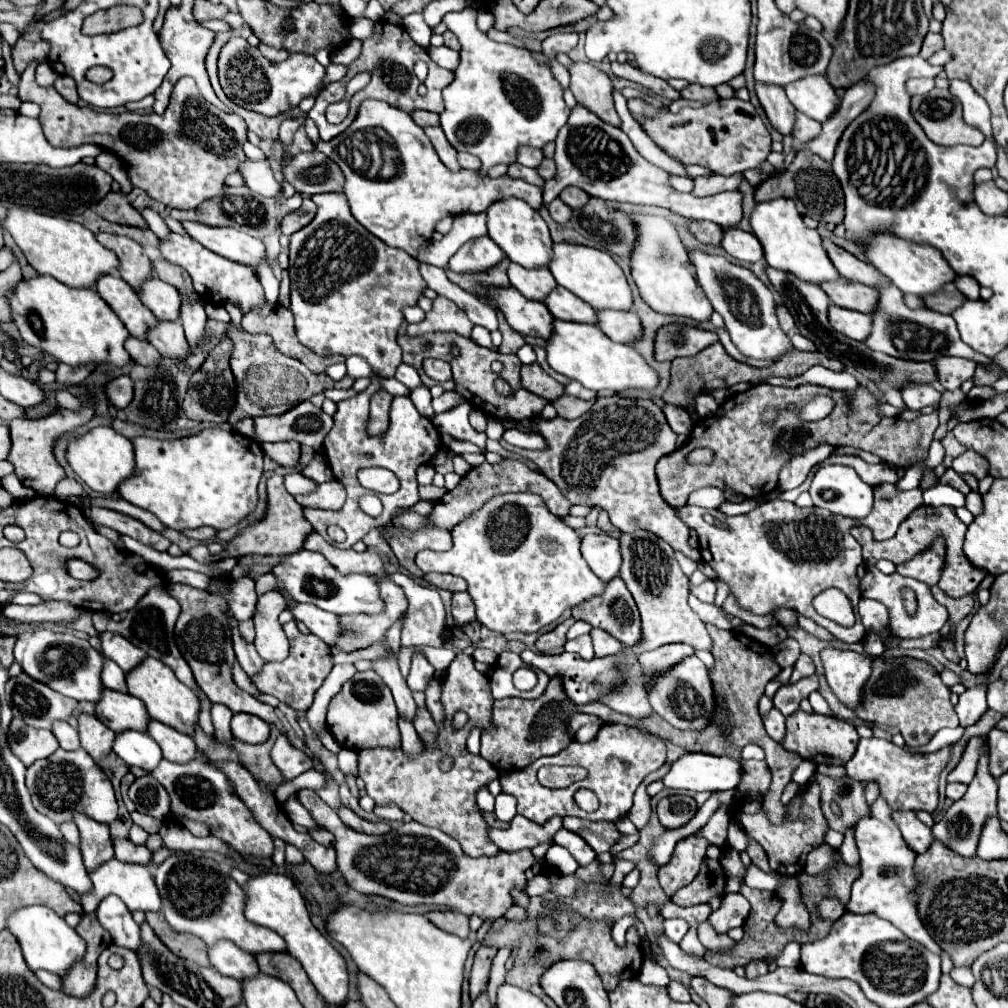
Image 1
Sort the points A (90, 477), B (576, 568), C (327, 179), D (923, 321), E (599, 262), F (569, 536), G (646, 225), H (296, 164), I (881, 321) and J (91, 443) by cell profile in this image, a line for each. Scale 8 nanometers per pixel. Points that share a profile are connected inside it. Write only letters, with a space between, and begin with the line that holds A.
A J
B F
C H
D I
E
G

